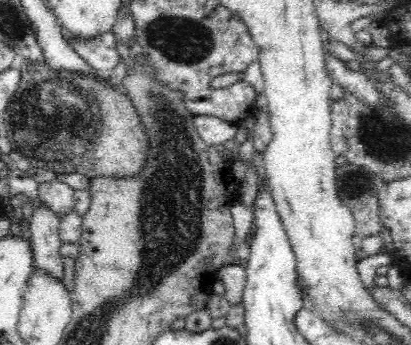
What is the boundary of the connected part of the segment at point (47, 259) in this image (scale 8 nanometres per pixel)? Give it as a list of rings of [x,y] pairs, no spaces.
[[[43,201],[41,206],[30,203],[27,206],[29,206],[27,214],[33,235],[31,243],[34,263],[39,269],[62,282],[65,257],[60,254],[62,243],[59,234],[60,218]]]

